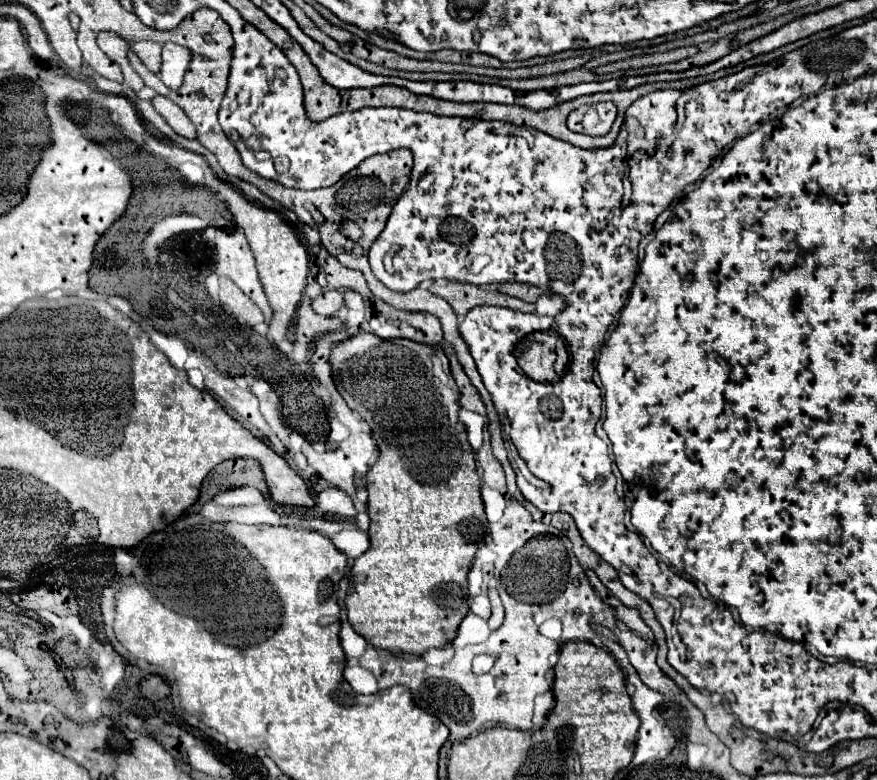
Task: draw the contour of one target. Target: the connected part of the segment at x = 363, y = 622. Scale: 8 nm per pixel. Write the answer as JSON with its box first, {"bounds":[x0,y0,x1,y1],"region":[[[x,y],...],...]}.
{"bounds":[329,332,487,654],"region":[[[359,332],[341,344],[333,344],[329,364],[337,392],[371,426],[379,448],[379,458],[365,476],[371,546],[351,566],[345,598],[347,620],[371,646],[393,654],[423,654],[429,648],[441,648],[455,638],[459,622],[469,612],[467,570],[487,536],[475,452],[457,416],[457,386],[445,370],[449,360],[441,350],[425,344],[383,340],[371,332]]]}

